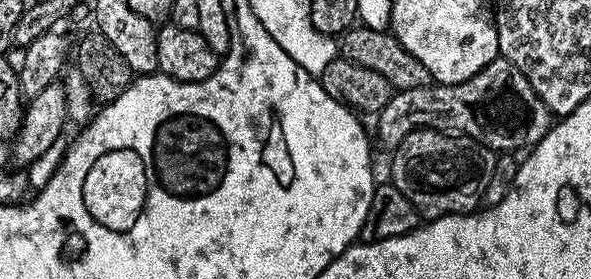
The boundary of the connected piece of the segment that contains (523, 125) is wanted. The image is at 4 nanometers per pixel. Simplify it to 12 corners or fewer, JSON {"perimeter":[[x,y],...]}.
{"perimeter":[[500,56],[468,82],[395,90],[379,142],[426,128],[496,152],[536,146],[553,115]]}

